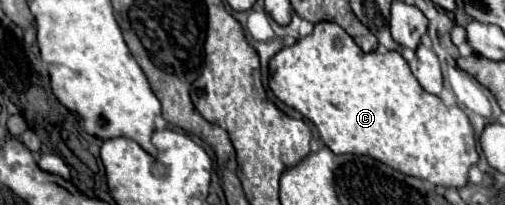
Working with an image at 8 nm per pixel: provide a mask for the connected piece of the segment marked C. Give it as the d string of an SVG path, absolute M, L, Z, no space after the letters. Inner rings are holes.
M321 21L315 25L311 35L299 39L291 47L283 47L273 57L271 65L273 75L269 79L269 87L273 95L309 119L319 129L323 143L333 153L369 155L393 167L395 171L401 171L403 175L425 179L447 189L461 189L467 185L467 171L479 161L473 127L467 115L457 105L445 107L439 97L427 93L413 77L407 61L399 53L363 53L349 37L349 33L343 31L337 23Z

